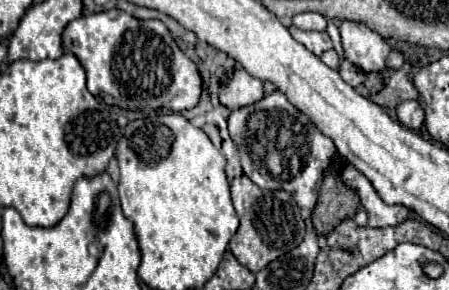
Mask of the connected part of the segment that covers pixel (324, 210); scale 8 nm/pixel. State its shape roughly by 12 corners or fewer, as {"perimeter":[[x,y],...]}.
{"perimeter":[[338,160],[326,172],[312,224],[330,234],[358,212],[360,198],[340,180]]}

